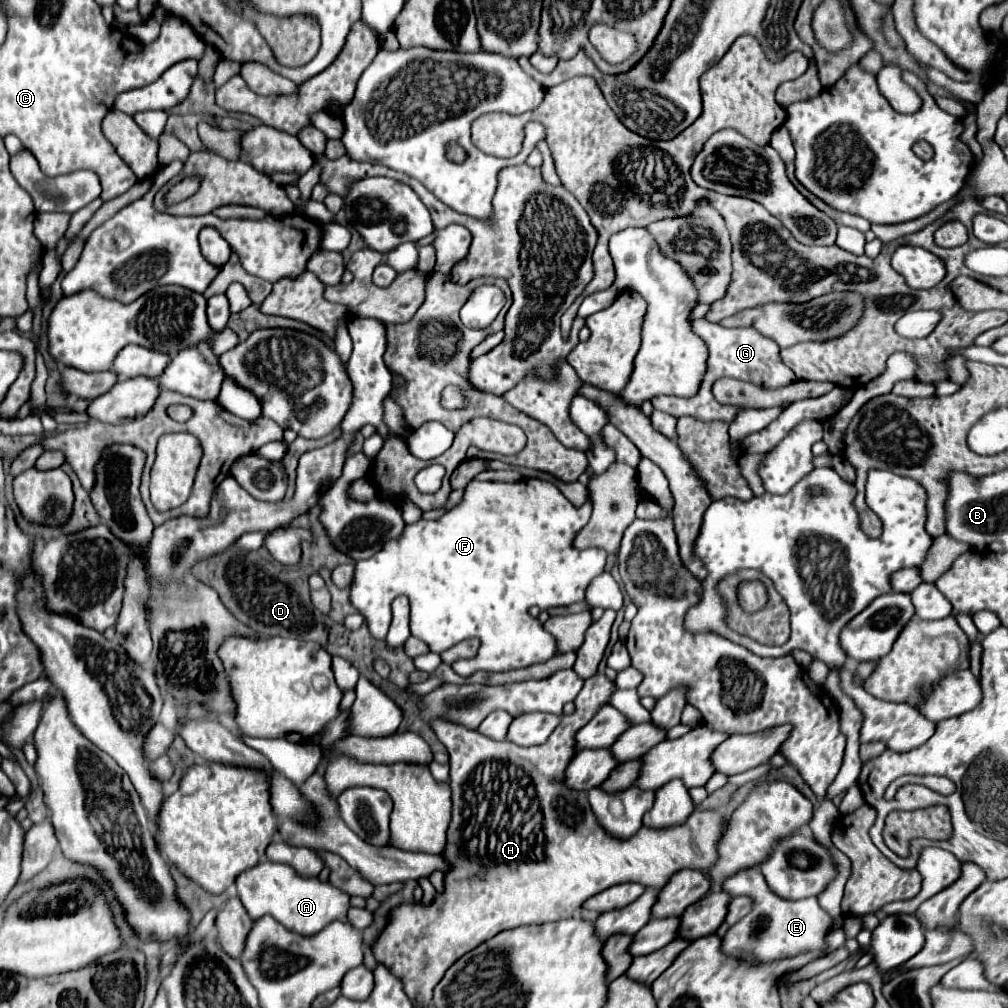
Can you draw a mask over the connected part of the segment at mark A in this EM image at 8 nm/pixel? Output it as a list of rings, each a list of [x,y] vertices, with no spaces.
[[[272,861],[258,863],[256,867],[242,871],[236,877],[236,887],[238,887],[238,897],[242,899],[242,905],[246,907],[252,919],[258,919],[262,915],[272,915],[288,929],[304,935],[318,933],[330,921],[336,919],[346,921],[346,911],[350,907],[348,893],[334,889],[330,883],[318,881],[318,877],[314,879],[298,877],[298,873],[290,869],[290,865],[278,865]]]

